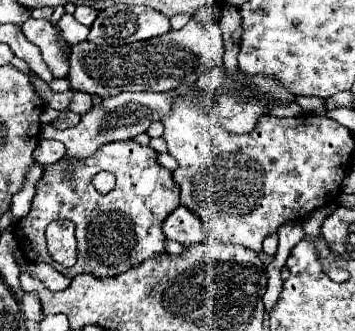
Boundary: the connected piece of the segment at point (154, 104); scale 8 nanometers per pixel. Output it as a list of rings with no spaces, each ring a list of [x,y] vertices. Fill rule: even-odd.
[[[119,93],[119,95],[103,99],[91,111],[81,115],[79,125],[67,129],[67,131],[57,131],[57,129],[45,125],[41,129],[41,137],[61,141],[67,149],[67,153],[65,153],[67,159],[83,161],[89,155],[93,155],[99,147],[103,147],[105,143],[127,141],[127,139],[137,137],[139,133],[145,133],[153,119],[159,121],[159,119],[163,119],[163,115],[167,115],[171,103],[173,103],[173,97],[169,97],[167,93]]]

